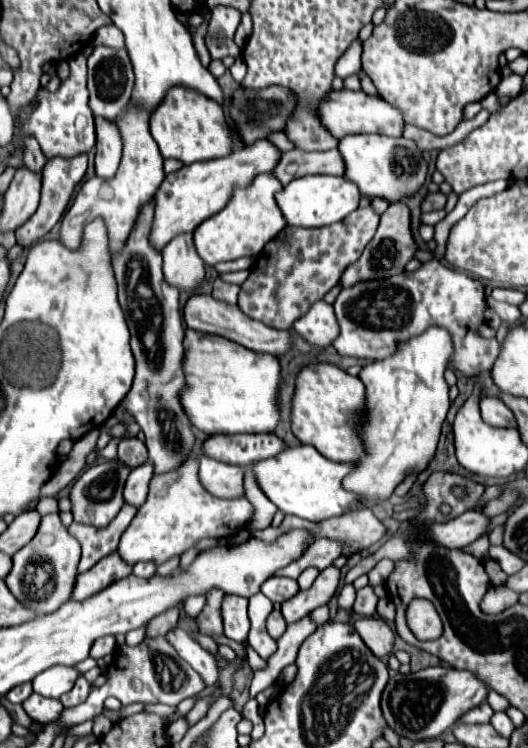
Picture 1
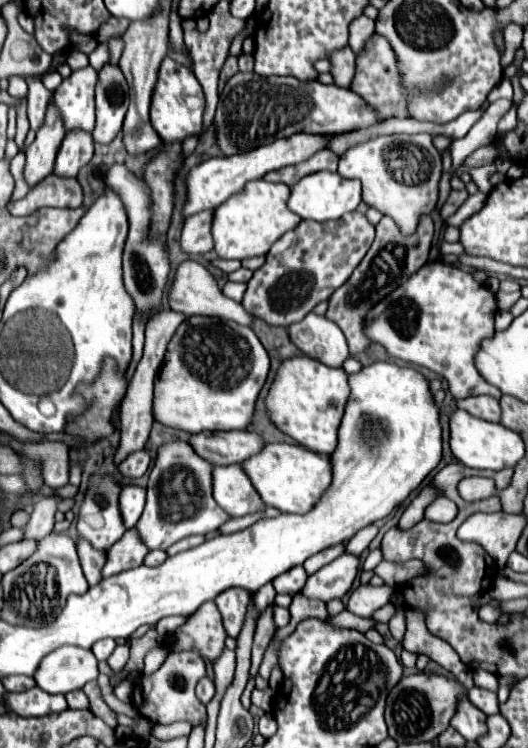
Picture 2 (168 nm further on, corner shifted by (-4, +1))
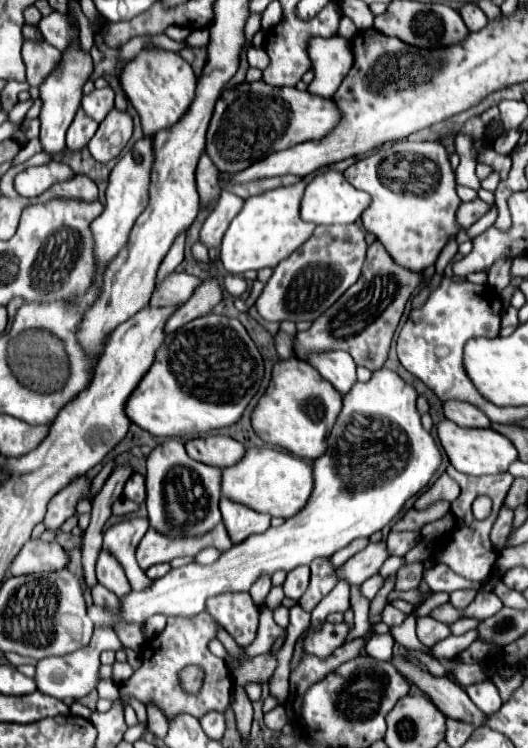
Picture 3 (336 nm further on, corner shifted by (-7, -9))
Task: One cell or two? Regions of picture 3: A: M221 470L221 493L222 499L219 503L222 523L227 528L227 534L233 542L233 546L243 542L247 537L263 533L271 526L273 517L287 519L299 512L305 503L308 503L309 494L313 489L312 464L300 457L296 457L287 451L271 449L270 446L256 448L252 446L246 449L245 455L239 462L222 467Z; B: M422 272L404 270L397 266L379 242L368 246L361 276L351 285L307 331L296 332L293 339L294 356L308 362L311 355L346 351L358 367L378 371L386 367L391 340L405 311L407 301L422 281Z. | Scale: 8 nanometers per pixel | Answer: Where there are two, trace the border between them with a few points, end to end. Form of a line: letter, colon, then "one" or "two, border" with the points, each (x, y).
A: two, border (222, 497), (225, 496), (258, 512), (265, 512), (272, 517)
B: one

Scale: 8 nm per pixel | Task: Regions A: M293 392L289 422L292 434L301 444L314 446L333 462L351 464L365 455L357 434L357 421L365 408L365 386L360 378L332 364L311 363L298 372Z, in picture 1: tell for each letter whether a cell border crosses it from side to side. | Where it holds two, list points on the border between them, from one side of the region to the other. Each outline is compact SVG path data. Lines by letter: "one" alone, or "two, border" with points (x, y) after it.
A: one

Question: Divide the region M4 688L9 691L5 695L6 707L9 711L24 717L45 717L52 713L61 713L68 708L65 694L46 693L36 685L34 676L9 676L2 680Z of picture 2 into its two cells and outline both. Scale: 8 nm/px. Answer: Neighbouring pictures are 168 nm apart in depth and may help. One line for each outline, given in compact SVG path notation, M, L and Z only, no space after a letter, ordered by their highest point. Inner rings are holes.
M9 676L4 678L2 683L9 693L23 693L37 687L34 676Z
M40 687L23 693L7 693L4 698L9 711L24 717L45 717L68 708L65 694L46 693Z

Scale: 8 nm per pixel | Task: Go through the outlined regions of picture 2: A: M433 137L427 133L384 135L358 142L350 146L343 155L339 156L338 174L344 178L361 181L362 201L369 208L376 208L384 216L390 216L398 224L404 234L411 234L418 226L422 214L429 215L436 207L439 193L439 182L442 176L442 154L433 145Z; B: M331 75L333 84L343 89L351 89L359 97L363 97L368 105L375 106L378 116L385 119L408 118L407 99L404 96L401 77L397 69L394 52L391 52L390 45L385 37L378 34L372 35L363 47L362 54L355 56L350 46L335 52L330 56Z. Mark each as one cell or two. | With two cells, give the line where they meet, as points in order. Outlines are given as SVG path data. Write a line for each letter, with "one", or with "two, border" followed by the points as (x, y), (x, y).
A: one
B: two, border (356, 56), (354, 59), (354, 74), (349, 88)

